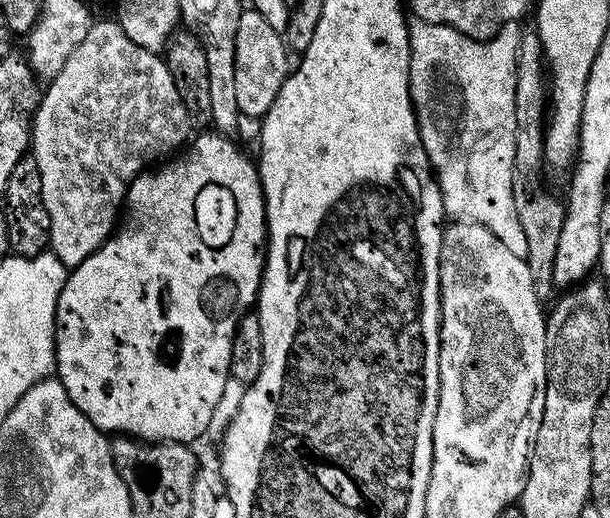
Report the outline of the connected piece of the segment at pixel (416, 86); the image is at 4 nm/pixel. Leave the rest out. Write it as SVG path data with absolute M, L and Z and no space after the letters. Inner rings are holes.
M416 18L408 21L409 26L409 93L413 99L413 111L417 114L417 125L423 142L423 150L433 167L433 175L437 177L437 185L441 187L441 197L445 207L446 217L457 222L482 224L511 250L511 254L524 256L527 250L527 238L523 238L523 226L519 226L519 218L515 214L515 198L513 197L513 178L517 162L517 107L515 94L517 93L517 47L521 41L522 29L516 23L505 24L489 40L473 40L463 34L458 28L446 24L432 24L426 20Z

